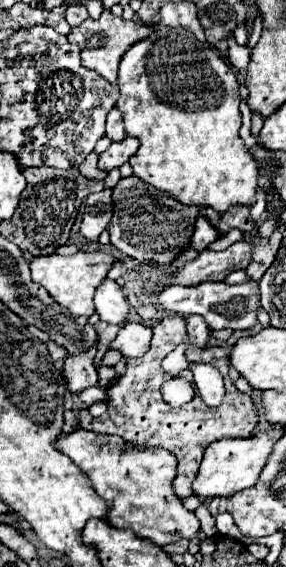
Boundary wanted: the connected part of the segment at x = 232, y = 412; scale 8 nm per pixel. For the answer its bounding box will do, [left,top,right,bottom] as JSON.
[79,315,259,499]

